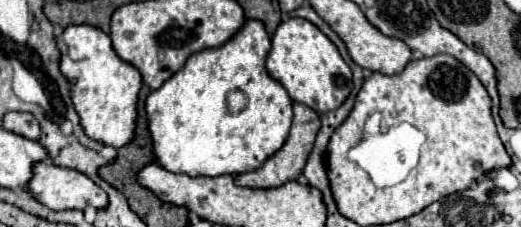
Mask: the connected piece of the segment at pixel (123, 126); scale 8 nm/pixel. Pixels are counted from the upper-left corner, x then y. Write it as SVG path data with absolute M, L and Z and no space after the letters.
M70 25L56 39L62 53L60 69L72 85L72 101L80 115L86 135L102 145L124 147L134 139L134 127L138 117L138 93L142 87L140 71L122 61L112 49L110 37L92 25Z

